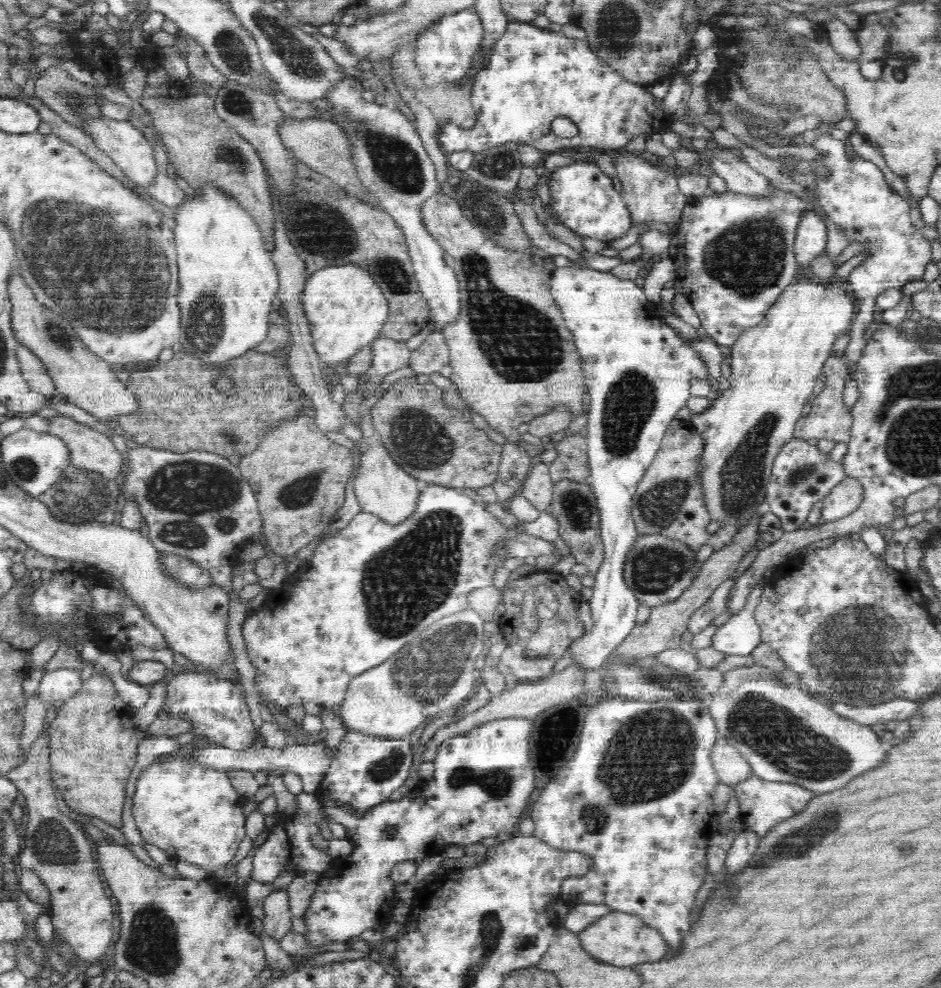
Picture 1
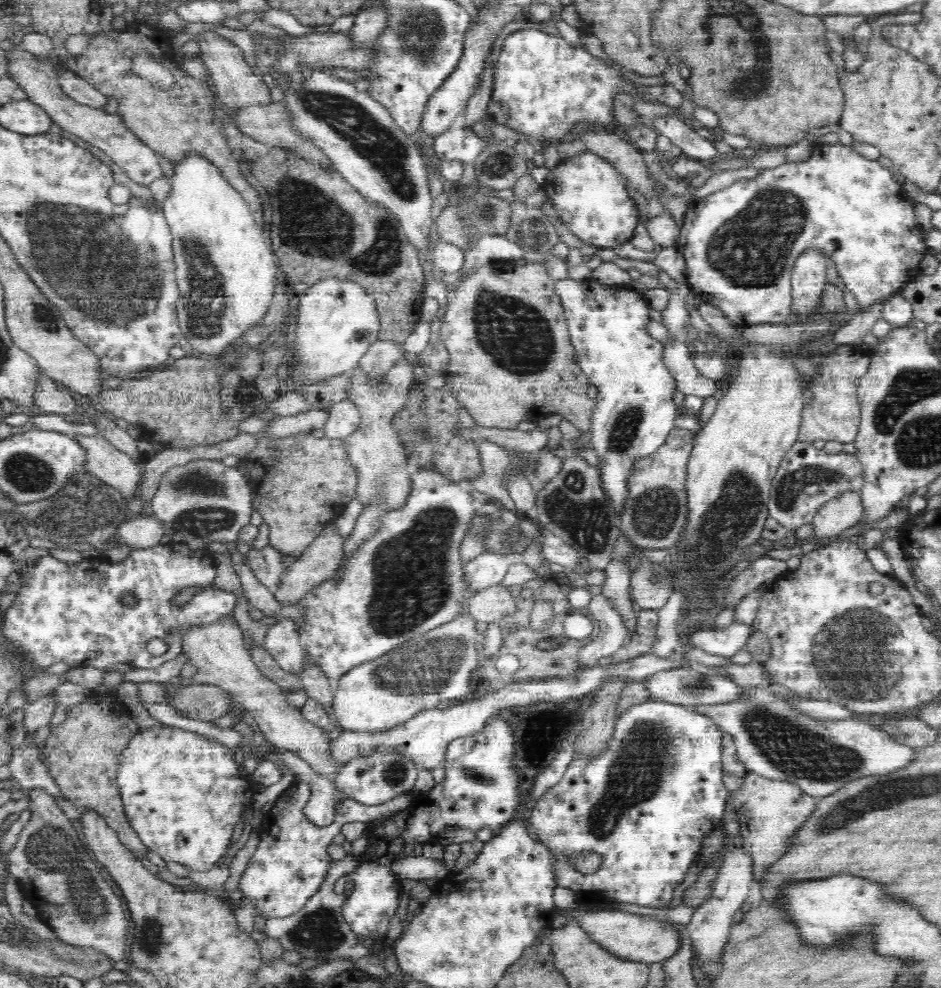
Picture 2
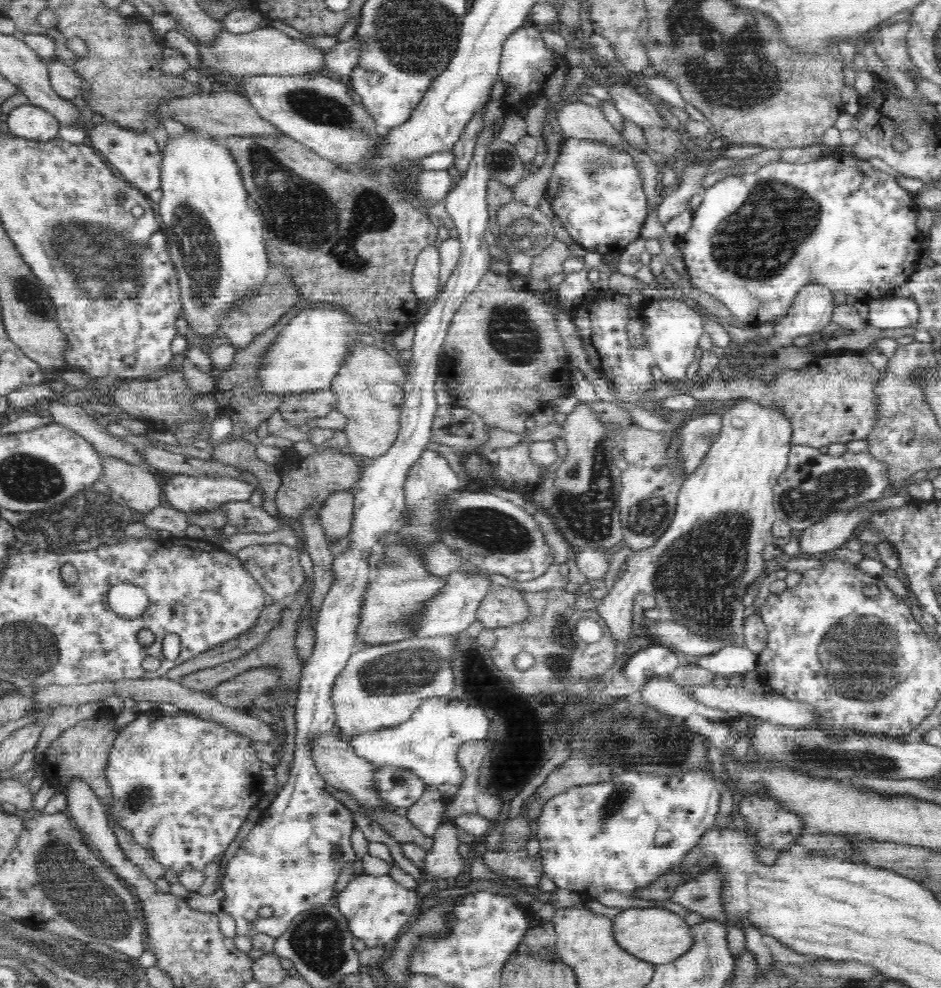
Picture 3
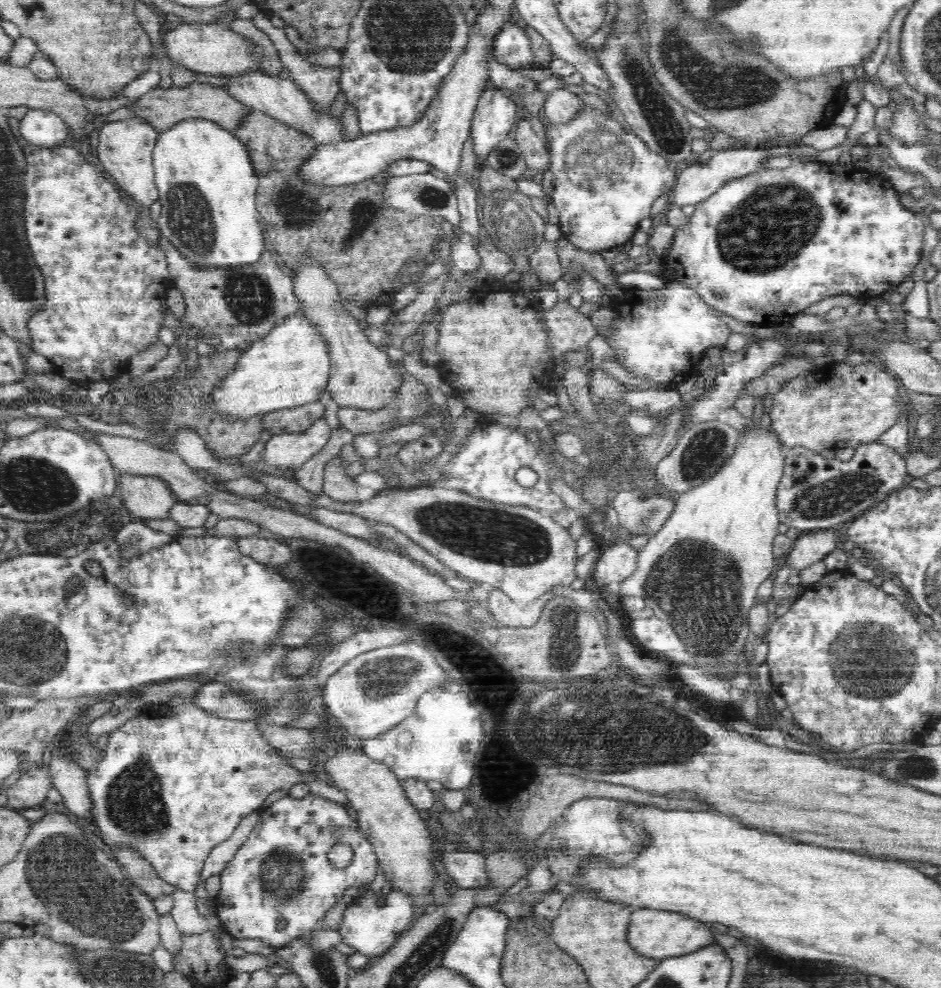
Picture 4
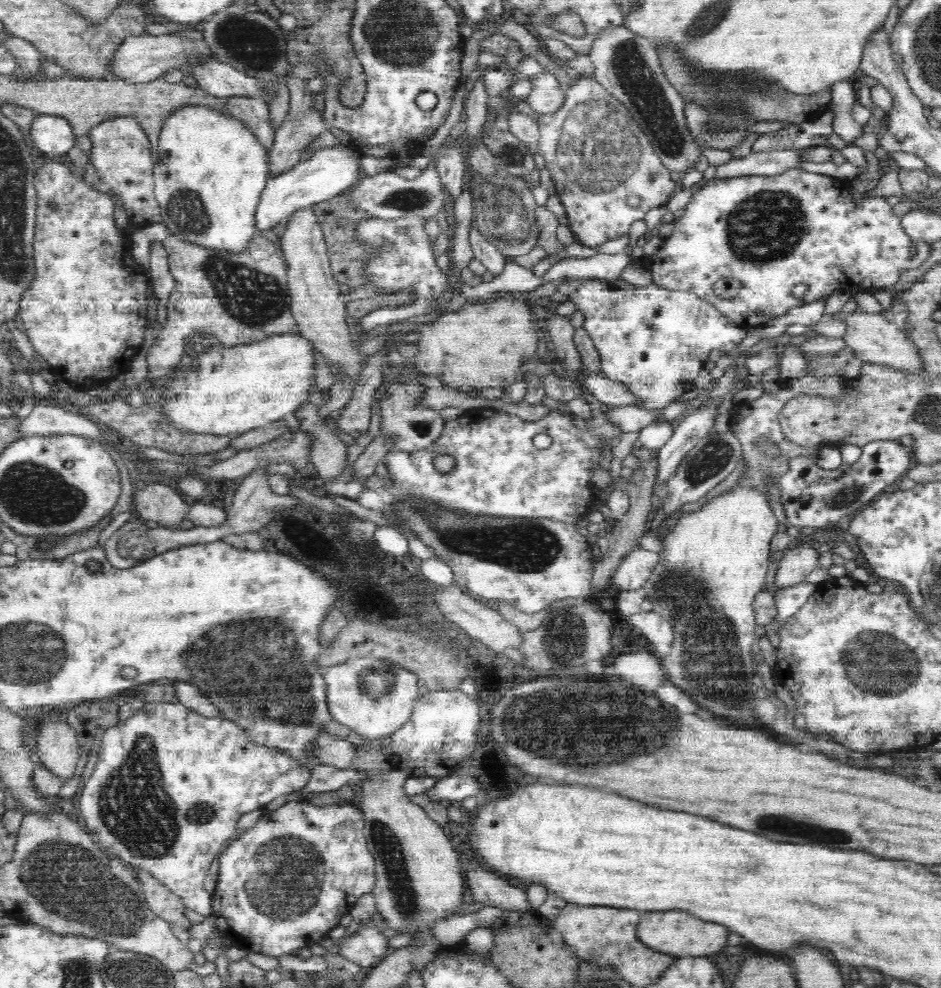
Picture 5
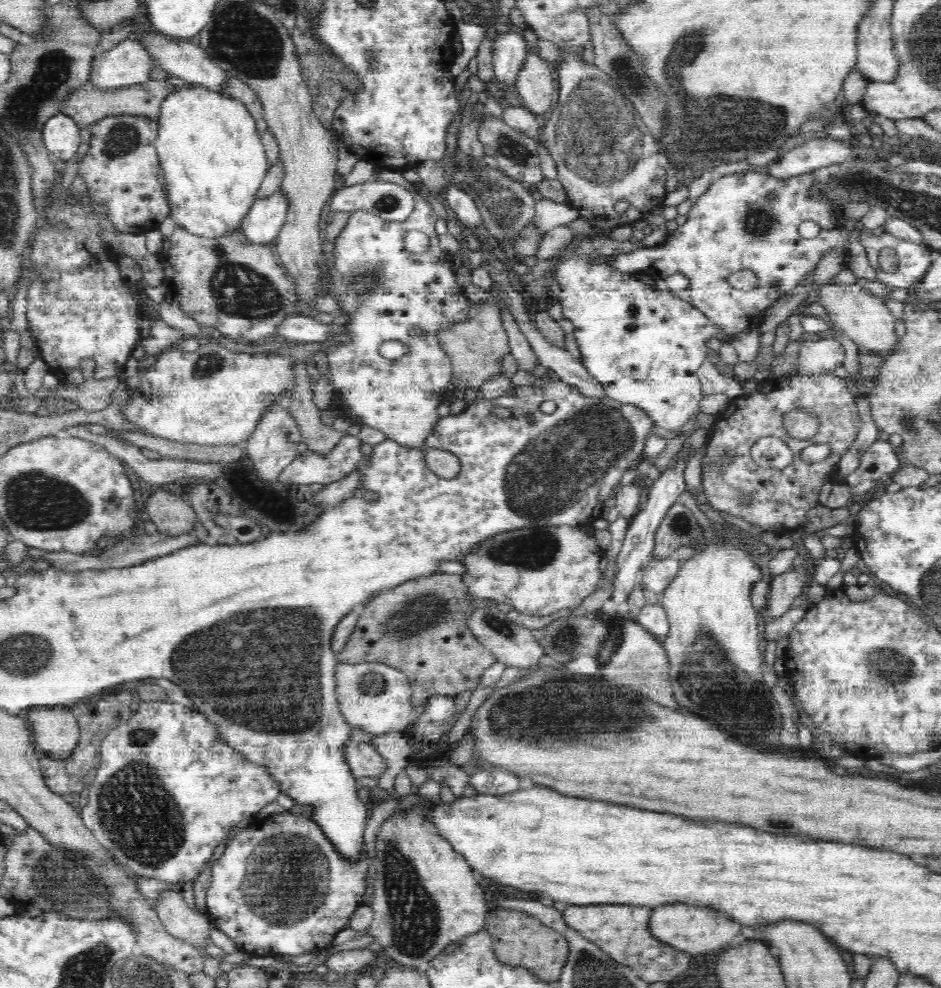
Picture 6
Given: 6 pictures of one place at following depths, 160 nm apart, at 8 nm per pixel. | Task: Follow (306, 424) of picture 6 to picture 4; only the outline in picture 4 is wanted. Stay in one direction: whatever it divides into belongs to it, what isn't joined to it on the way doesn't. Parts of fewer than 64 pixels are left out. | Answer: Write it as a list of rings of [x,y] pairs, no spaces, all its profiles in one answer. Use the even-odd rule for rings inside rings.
[[[340,455],[324,465],[322,493],[334,501],[358,501],[358,484],[343,472]]]

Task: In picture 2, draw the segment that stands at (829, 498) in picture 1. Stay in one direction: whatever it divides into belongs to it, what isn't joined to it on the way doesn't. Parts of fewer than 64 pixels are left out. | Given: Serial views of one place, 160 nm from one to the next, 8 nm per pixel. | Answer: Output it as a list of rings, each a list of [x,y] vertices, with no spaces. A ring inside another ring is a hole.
[[[843,491],[818,510],[813,519],[813,541],[826,544],[841,538],[842,532],[859,524],[866,511],[861,501],[861,491]]]

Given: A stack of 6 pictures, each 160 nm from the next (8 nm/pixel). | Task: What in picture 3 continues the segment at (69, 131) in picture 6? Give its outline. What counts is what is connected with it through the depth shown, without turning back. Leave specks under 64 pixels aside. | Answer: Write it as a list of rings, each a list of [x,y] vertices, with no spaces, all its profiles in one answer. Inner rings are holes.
[[[30,103],[10,110],[6,124],[12,135],[40,142],[56,138],[60,126],[50,111]]]

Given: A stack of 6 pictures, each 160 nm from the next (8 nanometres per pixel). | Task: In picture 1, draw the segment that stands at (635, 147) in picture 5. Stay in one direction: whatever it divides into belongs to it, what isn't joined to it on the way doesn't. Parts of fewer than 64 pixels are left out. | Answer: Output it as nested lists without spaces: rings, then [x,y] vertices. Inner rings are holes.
[[[577,159],[573,164],[558,167],[550,174],[550,207],[555,221],[563,223],[580,237],[595,238],[609,244],[631,227],[630,211],[616,191],[612,178],[600,171],[596,163]]]

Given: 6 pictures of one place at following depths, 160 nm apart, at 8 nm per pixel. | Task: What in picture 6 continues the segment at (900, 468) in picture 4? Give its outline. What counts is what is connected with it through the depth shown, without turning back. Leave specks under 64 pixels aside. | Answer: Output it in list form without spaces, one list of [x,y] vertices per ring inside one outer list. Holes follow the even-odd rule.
[[[764,436],[754,442],[751,457],[756,464],[765,469],[783,469],[793,460],[790,447],[779,438]],[[879,438],[875,440],[862,454],[860,461],[860,468],[856,468],[852,474],[846,476],[845,482],[848,482],[852,488],[854,488],[854,494],[856,496],[862,496],[874,488],[880,488],[887,485],[887,482],[880,482],[884,476],[890,476],[890,474],[896,473],[898,466],[900,466],[900,460],[896,456],[896,447],[890,443],[886,438]]]

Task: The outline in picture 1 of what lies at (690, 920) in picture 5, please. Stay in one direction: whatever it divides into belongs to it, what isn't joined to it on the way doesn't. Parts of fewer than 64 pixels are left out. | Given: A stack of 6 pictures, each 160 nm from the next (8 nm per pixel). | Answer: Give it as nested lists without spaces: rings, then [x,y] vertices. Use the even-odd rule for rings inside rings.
[[[612,911],[577,933],[582,948],[596,960],[619,967],[632,967],[638,962],[658,962],[666,956],[668,943],[660,931],[649,927],[638,915]]]

